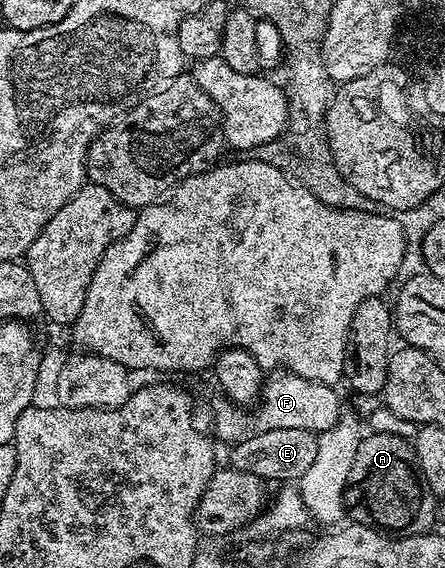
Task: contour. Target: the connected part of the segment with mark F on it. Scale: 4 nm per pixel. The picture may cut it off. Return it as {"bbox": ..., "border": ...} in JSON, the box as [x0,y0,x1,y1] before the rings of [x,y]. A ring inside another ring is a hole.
{"bbox":[212,373,343,445],"border":[[[288,373],[270,374],[264,380],[259,402],[252,409],[239,407],[228,401],[214,405],[212,434],[218,440],[221,438],[226,445],[232,445],[247,441],[259,433],[267,433],[267,429],[307,429],[316,432],[329,430],[336,425],[343,410],[341,399],[335,392],[333,387],[311,381],[307,377]]]}

